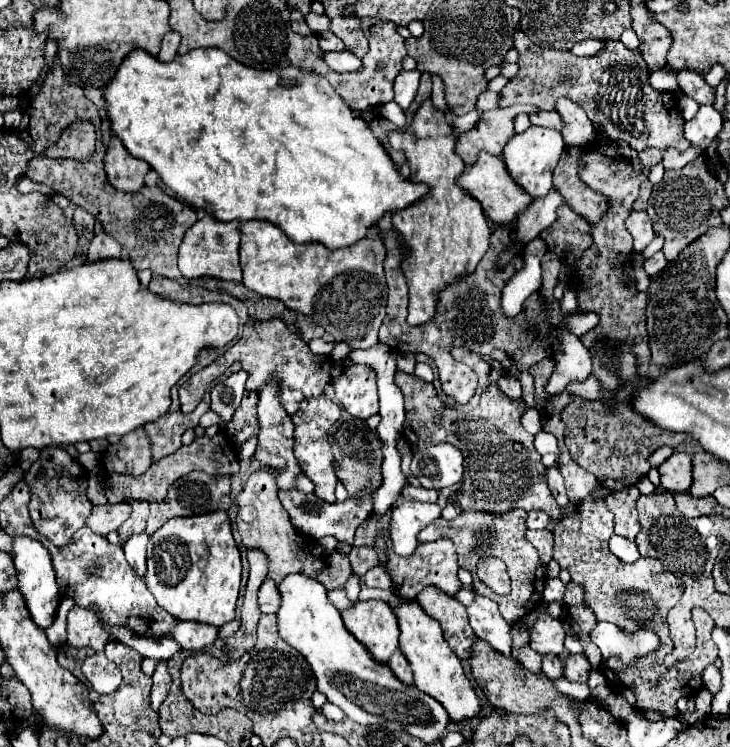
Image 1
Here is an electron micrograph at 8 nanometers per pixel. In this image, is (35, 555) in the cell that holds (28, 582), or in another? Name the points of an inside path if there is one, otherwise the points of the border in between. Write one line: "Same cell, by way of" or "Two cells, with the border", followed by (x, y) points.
Same cell, by way of (35, 569)

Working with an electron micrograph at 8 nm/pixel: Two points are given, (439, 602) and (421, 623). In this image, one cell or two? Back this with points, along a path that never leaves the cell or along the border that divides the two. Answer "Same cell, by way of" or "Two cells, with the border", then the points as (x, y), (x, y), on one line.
Two cells, with the border (416, 599), (425, 611), (425, 614), (439, 622), (443, 629), (445, 640), (449, 643), (451, 650), (461, 660)

